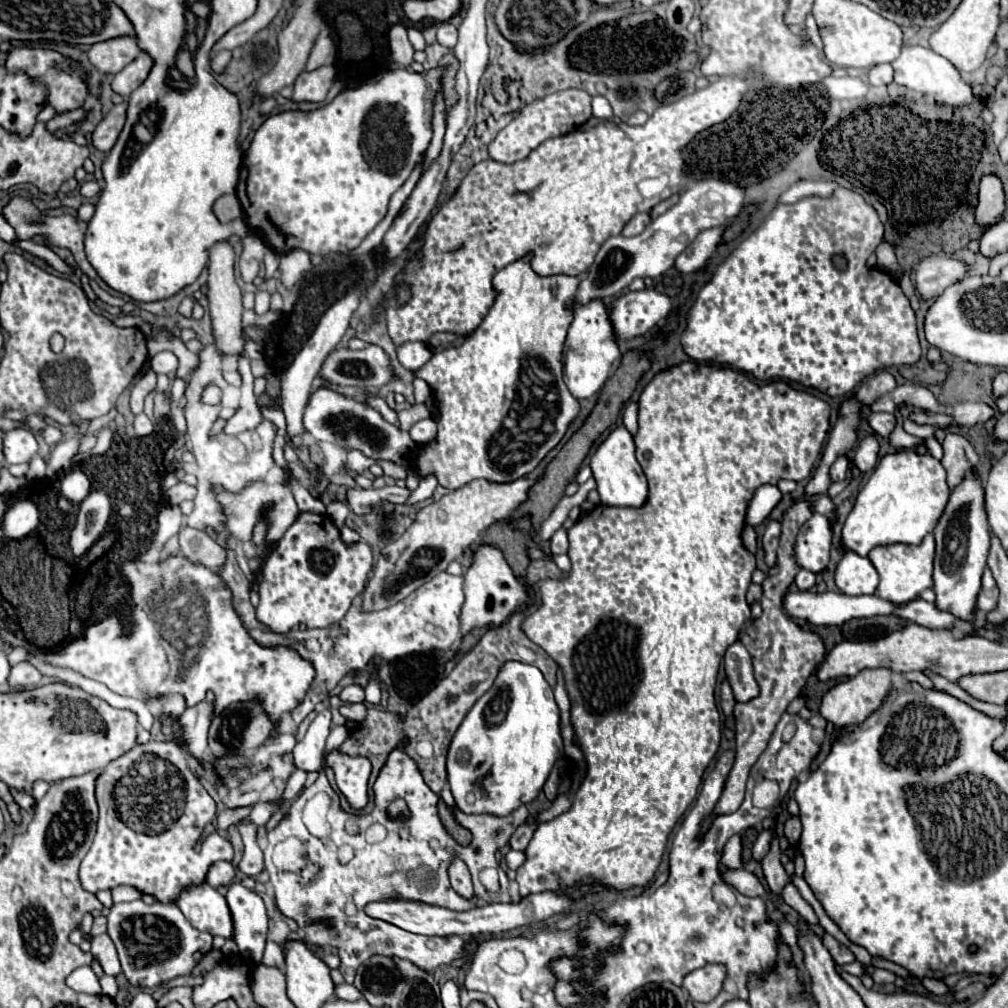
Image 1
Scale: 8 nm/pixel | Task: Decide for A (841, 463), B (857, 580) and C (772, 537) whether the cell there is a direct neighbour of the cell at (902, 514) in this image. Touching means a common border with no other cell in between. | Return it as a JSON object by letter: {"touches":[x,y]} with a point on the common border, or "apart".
{"A":"apart","B":{"touches":[856,553]},"C":"apart"}

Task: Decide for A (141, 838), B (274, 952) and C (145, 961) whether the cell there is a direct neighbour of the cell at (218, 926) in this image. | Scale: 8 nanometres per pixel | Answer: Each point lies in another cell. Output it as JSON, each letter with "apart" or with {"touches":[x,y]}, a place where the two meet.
{"A":{"touches":[188,887]},"B":"apart","C":{"touches":[190,921]}}

